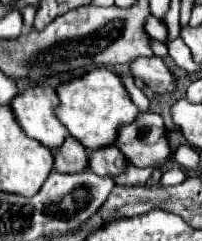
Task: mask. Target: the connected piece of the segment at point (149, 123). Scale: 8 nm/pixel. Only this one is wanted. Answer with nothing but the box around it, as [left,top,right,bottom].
[115,112,171,168]

